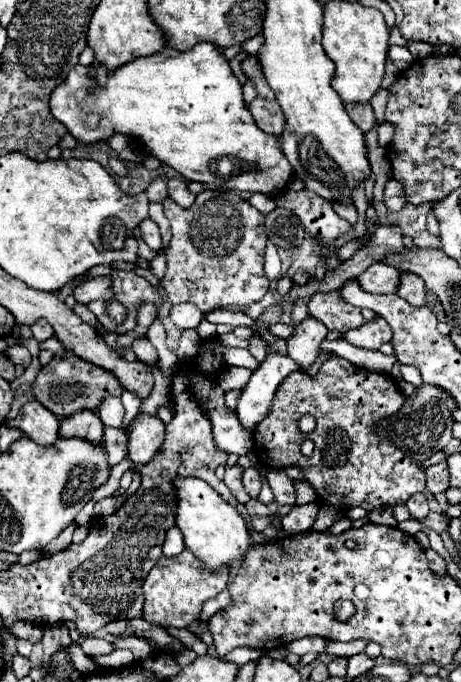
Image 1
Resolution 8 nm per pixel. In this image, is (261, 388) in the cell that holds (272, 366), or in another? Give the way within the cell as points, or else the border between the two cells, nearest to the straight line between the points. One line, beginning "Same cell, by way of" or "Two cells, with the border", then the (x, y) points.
Same cell, by way of (268, 388)

